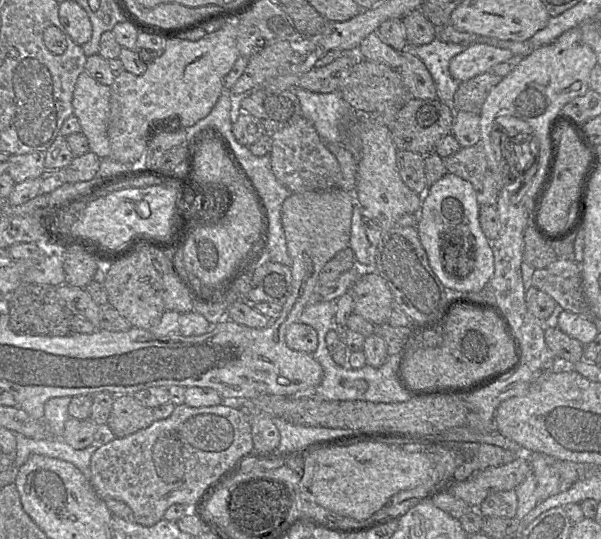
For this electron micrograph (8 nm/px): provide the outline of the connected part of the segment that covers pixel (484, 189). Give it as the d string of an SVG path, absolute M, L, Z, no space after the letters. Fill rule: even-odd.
M481 144L460 148L443 159L449 173L472 184L479 205L496 206L498 189Z

